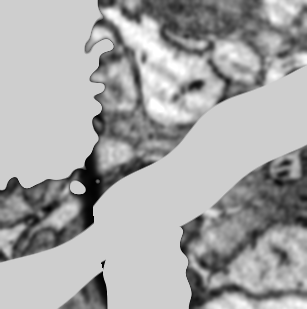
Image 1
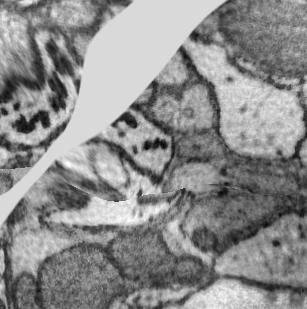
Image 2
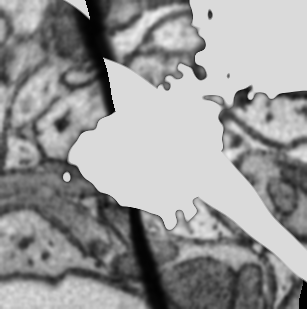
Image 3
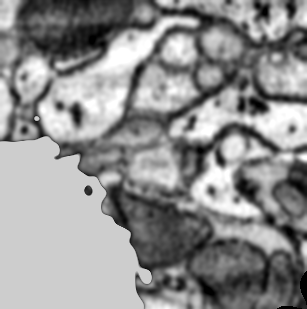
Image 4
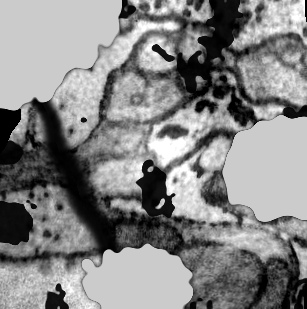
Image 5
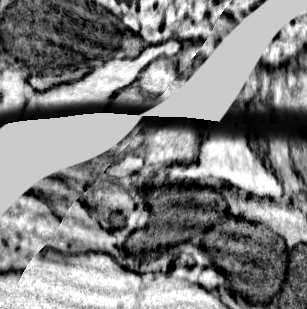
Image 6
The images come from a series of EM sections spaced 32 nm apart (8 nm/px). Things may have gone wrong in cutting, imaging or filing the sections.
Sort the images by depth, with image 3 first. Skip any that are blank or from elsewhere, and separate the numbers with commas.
3, 1, 4, 6, 5, 2

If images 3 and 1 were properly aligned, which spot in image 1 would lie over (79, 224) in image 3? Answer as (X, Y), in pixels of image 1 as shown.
(226, 236)

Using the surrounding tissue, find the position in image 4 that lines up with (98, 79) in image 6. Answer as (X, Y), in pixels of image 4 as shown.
(117, 52)

